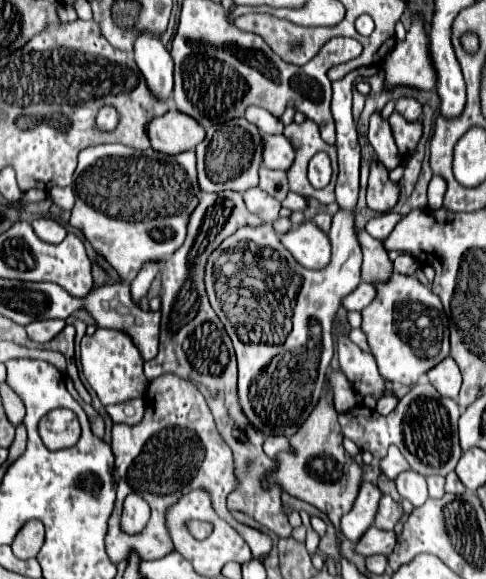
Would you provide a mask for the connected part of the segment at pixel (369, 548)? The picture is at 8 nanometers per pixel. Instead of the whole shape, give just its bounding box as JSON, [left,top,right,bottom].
[354,525,396,557]

